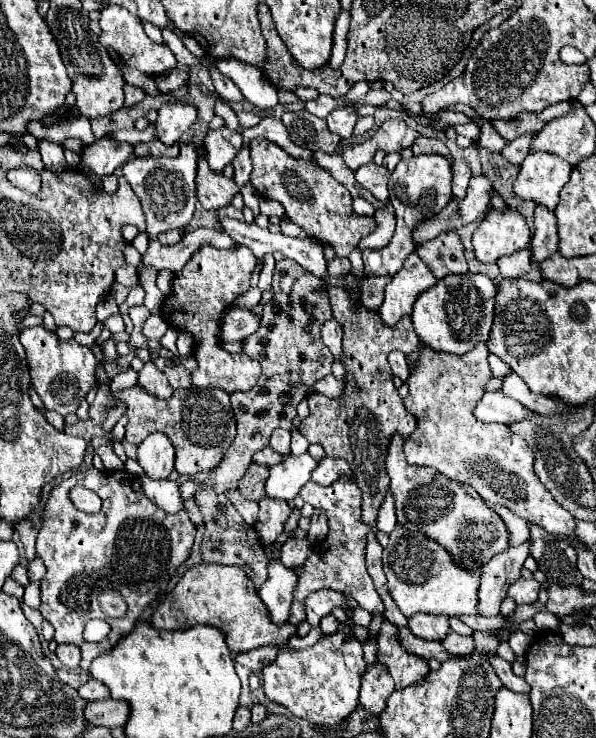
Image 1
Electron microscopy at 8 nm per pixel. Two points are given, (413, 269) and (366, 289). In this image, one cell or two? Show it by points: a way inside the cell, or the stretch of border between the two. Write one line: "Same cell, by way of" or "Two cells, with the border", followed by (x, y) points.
Two cells, with the border (378, 311), (381, 308), (383, 301), (385, 300), (385, 287), (391, 282), (392, 278)

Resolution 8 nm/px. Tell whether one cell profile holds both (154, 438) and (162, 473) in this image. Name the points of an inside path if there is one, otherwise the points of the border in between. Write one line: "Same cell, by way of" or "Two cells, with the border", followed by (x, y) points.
Same cell, by way of (155, 465)

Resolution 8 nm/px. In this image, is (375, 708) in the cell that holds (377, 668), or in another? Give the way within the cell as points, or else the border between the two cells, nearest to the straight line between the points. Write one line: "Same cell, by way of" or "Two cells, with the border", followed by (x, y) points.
Same cell, by way of (374, 682), (378, 692)

